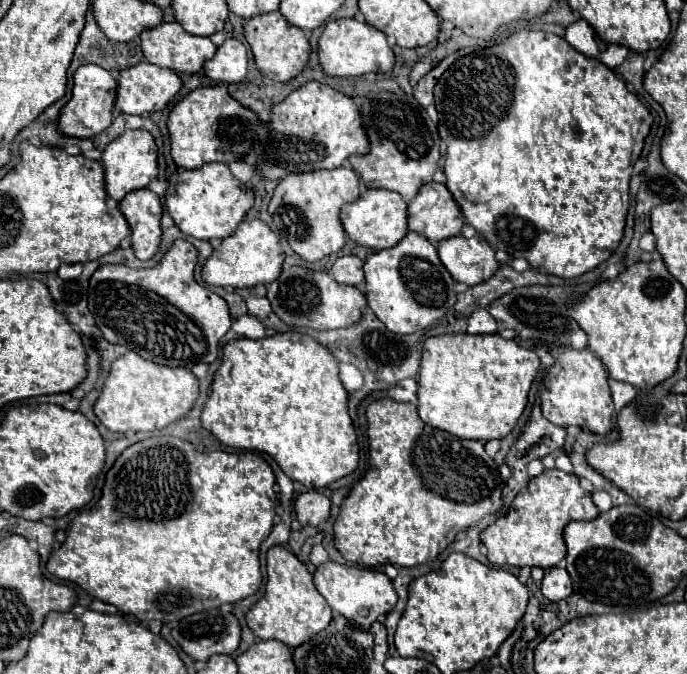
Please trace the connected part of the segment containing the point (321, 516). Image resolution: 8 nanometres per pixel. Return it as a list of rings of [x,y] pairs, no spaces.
[[[303,492],[295,498],[295,516],[299,524],[303,526],[319,526],[327,516],[331,508],[331,500],[321,492]]]

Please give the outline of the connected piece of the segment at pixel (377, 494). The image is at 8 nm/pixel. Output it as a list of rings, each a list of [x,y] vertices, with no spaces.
[[[389,396],[371,402],[365,416],[369,436],[369,470],[343,500],[333,526],[335,548],[345,560],[371,568],[385,564],[409,568],[423,562],[433,562],[463,528],[483,516],[499,512],[503,480],[497,464],[491,456],[487,456],[481,442],[461,440],[449,432],[437,430],[419,418],[415,404],[397,402]]]

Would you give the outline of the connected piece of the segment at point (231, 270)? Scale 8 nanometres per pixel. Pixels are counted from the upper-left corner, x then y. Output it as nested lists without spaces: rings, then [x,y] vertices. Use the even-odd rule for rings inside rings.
[[[243,220],[235,232],[221,240],[213,254],[203,264],[201,276],[211,286],[231,286],[231,288],[251,288],[255,284],[267,284],[277,280],[283,264],[283,250],[275,232],[263,220]]]

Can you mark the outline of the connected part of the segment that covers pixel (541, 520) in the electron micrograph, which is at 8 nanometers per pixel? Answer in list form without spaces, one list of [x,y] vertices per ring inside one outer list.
[[[543,470],[531,478],[525,492],[519,492],[505,516],[489,524],[481,534],[481,542],[487,548],[487,560],[493,566],[539,566],[543,570],[557,566],[565,558],[563,528],[571,520],[595,520],[599,510],[595,508],[591,494],[581,488],[575,474],[561,470]]]

